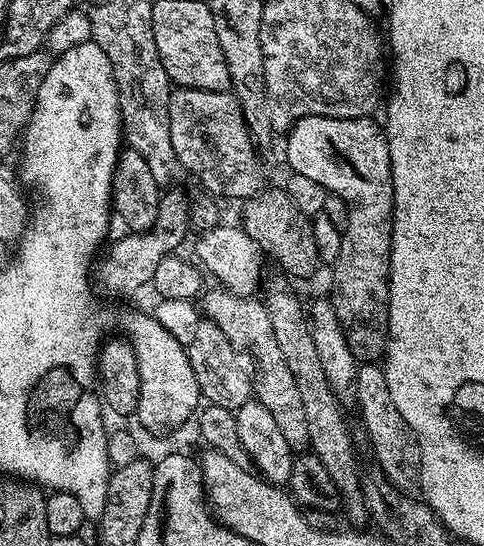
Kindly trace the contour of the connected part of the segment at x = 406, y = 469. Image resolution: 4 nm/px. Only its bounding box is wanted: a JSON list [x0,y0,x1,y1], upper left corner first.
[355,362,421,494]

